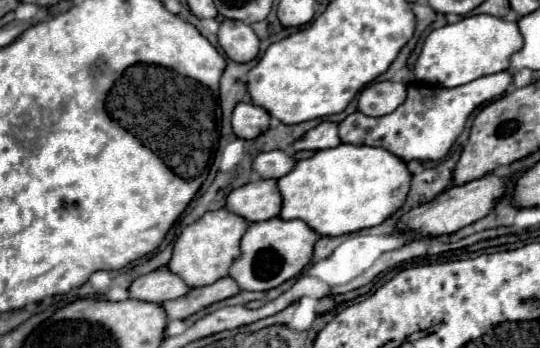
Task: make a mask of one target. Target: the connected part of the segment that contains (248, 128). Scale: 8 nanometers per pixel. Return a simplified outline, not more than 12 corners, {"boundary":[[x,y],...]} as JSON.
{"boundary":[[238,103],[232,129],[254,139],[270,127],[270,115],[252,103]]}

